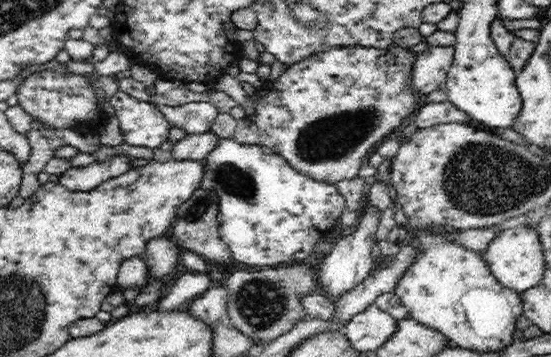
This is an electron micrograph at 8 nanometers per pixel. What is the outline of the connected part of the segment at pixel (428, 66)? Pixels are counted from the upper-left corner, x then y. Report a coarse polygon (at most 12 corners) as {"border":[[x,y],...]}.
{"border":[[429,46],[416,57],[420,95],[444,86],[454,46]]}

